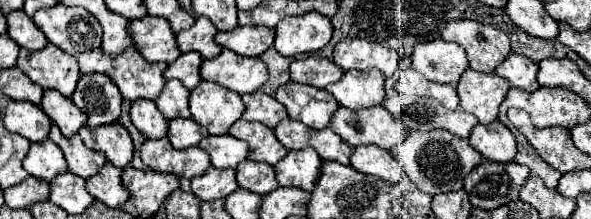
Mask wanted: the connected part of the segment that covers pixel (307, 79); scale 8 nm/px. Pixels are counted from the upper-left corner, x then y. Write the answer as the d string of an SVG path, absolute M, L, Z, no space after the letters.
M303 58L291 64L291 80L303 82L313 88L327 88L333 82L339 82L343 70L327 58Z

